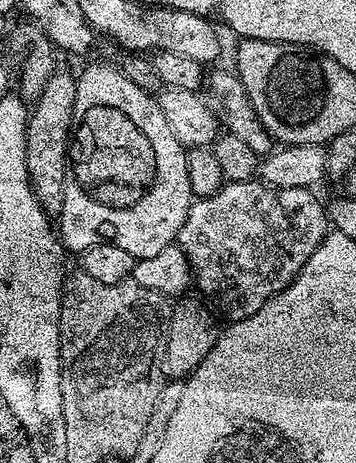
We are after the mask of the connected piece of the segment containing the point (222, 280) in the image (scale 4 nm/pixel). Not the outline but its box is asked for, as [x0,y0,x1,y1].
[177,180,329,322]

